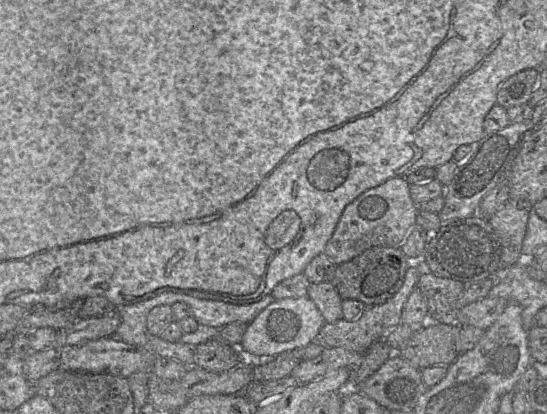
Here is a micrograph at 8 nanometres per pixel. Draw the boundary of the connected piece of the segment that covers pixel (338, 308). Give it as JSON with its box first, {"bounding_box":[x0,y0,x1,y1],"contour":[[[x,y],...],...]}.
{"bounding_box":[307,281,343,323],"contour":[[[331,281],[311,283],[307,296],[315,303],[326,323],[333,323],[343,318],[343,299]]]}

